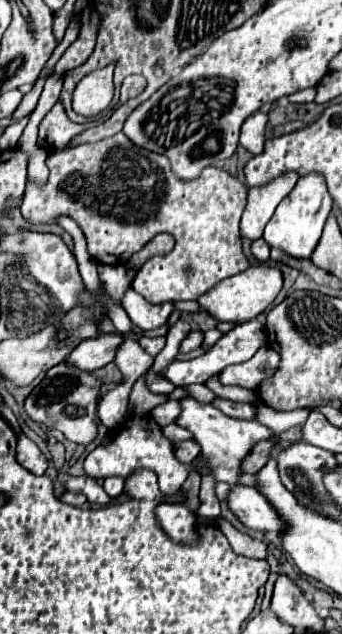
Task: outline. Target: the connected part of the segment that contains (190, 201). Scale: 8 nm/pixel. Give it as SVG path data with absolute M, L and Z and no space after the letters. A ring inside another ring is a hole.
M117 133L113 137L107 137L103 141L97 141L97 143L85 143L85 145L77 145L69 151L61 151L61 153L51 153L49 159L47 159L47 167L49 167L49 179L45 185L27 185L27 191L25 191L25 199L23 199L23 205L21 205L21 213L23 213L23 219L31 225L31 227L37 227L37 225L53 225L57 223L57 219L61 215L65 217L71 217L83 231L85 239L87 239L87 251L89 255L95 259L95 261L107 265L125 264L127 263L135 251L141 249L141 243L147 243L149 239L153 239L155 235L159 233L169 233L173 235L175 239L175 247L171 253L167 255L155 255L155 257L149 257L141 269L137 271L135 275L135 281L133 281L133 289L143 295L147 301L151 303L163 303L163 301L189 301L189 299L197 299L199 295L207 293L213 285L217 285L219 281L231 277L231 275L237 275L241 271L245 271L249 267L249 261L241 249L241 233L239 233L239 221L241 221L241 213L245 209L245 203L247 203L247 187L243 183L239 183L233 175L229 175L225 169L221 167L207 167L201 171L199 177L191 179L191 181L183 181L179 179L173 171L171 171L171 163L165 155L159 155L159 153L151 153L143 147L135 147L123 133ZM143 161L149 161L149 169L143 167Z

